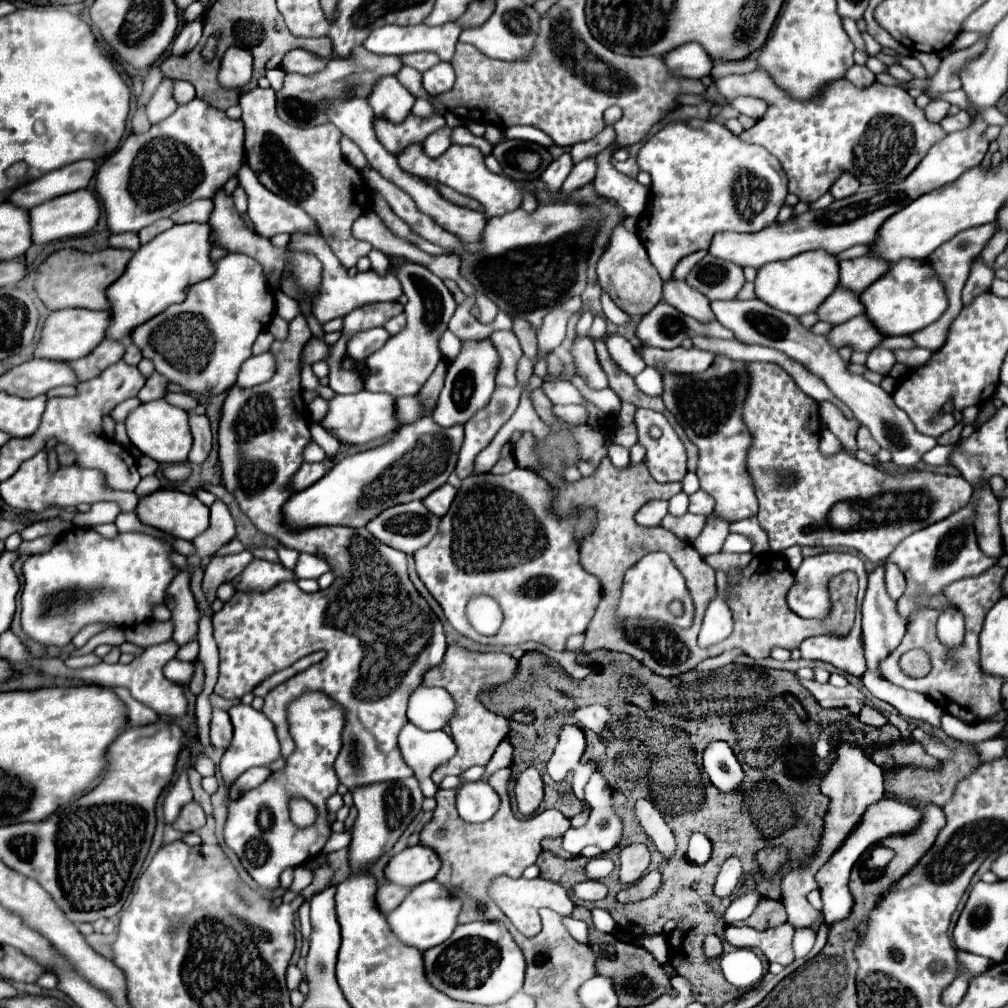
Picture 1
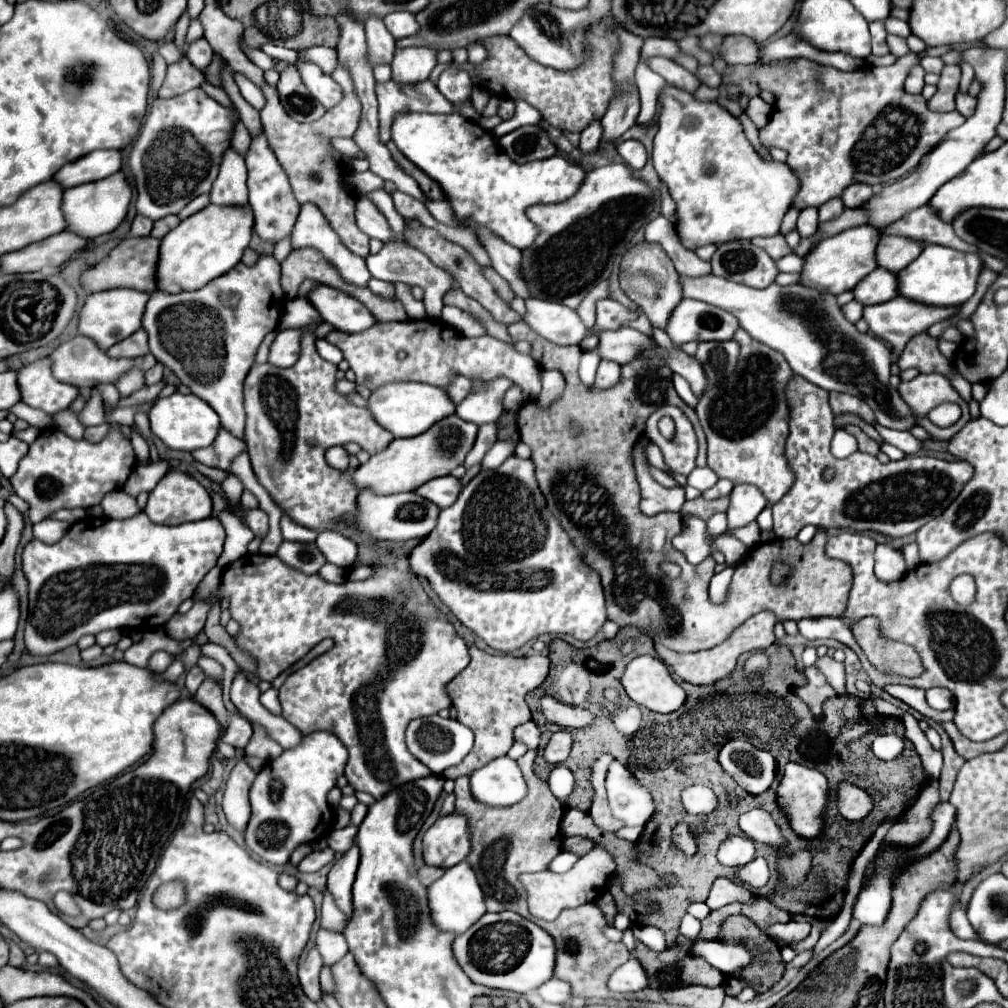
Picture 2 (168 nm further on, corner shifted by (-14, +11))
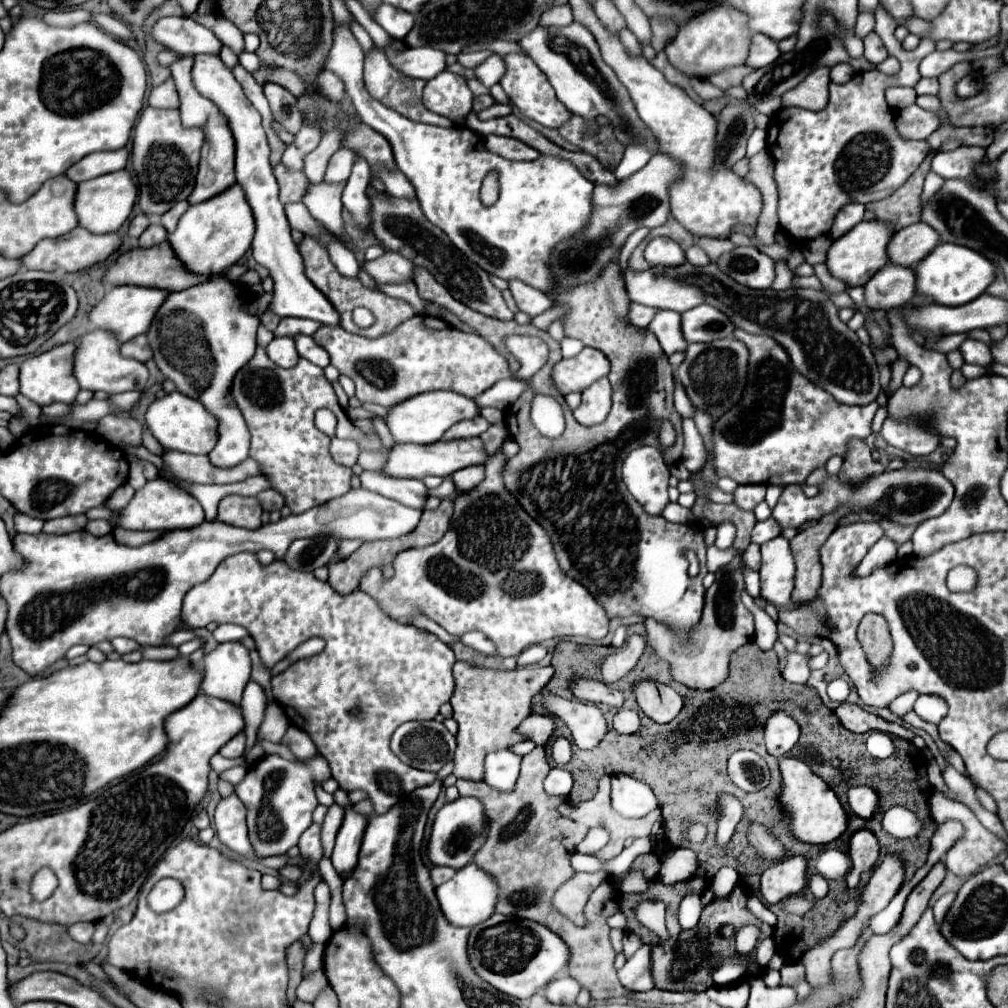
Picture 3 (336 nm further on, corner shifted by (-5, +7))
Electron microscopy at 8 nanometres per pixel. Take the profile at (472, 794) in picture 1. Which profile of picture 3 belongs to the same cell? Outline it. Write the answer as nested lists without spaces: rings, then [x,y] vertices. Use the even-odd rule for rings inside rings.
[[[511,749],[493,751],[485,759],[485,781],[499,791],[511,791],[519,777],[519,769],[521,755],[513,753]]]

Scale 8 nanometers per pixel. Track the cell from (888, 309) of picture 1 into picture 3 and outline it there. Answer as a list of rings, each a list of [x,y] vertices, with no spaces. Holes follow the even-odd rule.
[[[939,243],[921,263],[915,265],[917,271],[917,293],[927,293],[931,295],[939,305],[960,306],[977,299],[979,295],[985,293],[985,289],[995,281],[995,265],[993,261],[985,259],[985,255],[977,251],[969,251],[967,247],[957,247],[953,243]]]

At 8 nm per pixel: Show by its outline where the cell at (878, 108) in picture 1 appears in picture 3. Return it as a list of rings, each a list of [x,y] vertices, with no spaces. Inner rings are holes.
[[[877,7],[875,11],[875,33],[883,39],[883,44],[890,56],[899,59],[901,71],[895,77],[889,77],[881,71],[859,71],[849,83],[829,85],[829,103],[823,111],[807,111],[807,109],[797,109],[791,107],[787,109],[787,117],[773,117],[767,129],[767,151],[775,159],[775,183],[779,191],[779,225],[783,231],[789,231],[789,235],[803,243],[811,241],[815,237],[821,237],[829,233],[833,219],[837,211],[849,203],[873,203],[889,197],[895,193],[907,179],[909,175],[921,165],[925,155],[929,153],[927,141],[905,141],[899,137],[895,131],[895,117],[885,101],[885,89],[891,85],[903,85],[903,87],[913,87],[921,75],[917,71],[919,61],[929,55],[935,49],[935,41],[923,39],[915,51],[903,51],[901,43],[895,39],[895,21],[891,15],[887,15],[885,9]]]

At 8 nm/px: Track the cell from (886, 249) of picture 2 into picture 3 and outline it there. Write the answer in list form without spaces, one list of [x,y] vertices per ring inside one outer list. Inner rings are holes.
[[[913,223],[909,227],[903,227],[897,231],[889,243],[887,255],[891,263],[899,263],[903,267],[913,267],[917,261],[921,261],[925,255],[929,255],[929,249],[937,247],[939,243],[937,231],[925,223]]]

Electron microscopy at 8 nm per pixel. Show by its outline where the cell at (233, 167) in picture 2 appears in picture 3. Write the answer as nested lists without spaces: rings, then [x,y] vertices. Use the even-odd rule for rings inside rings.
[[[187,57],[187,61],[175,61],[169,65],[173,73],[173,81],[179,91],[179,113],[181,113],[181,123],[183,127],[199,127],[205,133],[205,143],[201,147],[201,163],[199,163],[199,173],[197,181],[193,187],[193,193],[189,195],[189,203],[201,203],[205,199],[211,199],[213,195],[229,189],[235,183],[235,139],[233,133],[229,131],[229,121],[225,121],[225,115],[217,109],[217,105],[211,99],[205,99],[199,95],[197,87],[193,87],[191,81],[191,69],[193,69],[193,57]]]

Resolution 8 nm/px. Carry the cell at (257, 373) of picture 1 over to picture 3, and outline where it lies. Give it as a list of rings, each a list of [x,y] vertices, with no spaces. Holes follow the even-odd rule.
[[[275,337],[267,345],[267,355],[273,363],[277,363],[279,367],[285,367],[285,369],[295,367],[299,361],[299,353],[297,353],[295,341],[291,337]]]

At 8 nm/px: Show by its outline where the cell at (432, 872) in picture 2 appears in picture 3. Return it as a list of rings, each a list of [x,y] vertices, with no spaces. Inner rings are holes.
[[[433,867],[433,869],[431,869],[431,879],[433,879],[433,885],[437,887],[437,885],[441,885],[441,883],[449,881],[455,873],[457,873],[457,871],[455,871],[455,869],[451,869],[451,867]]]

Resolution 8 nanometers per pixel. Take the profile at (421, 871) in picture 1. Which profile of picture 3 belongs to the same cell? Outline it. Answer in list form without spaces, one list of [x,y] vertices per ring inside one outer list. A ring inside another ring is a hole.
[[[459,797],[451,803],[445,803],[435,817],[427,857],[433,865],[445,865],[461,869],[473,861],[473,855],[483,847],[487,839],[487,815],[485,807],[477,797]]]

